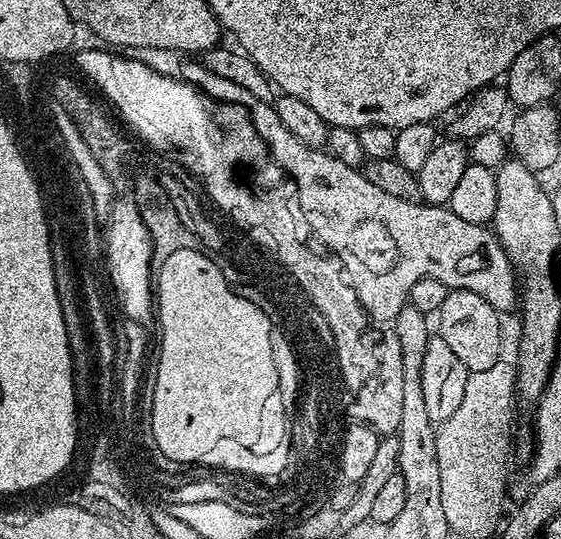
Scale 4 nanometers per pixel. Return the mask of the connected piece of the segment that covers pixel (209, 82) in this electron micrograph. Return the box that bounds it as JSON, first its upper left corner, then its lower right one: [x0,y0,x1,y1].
[179,60,518,323]

